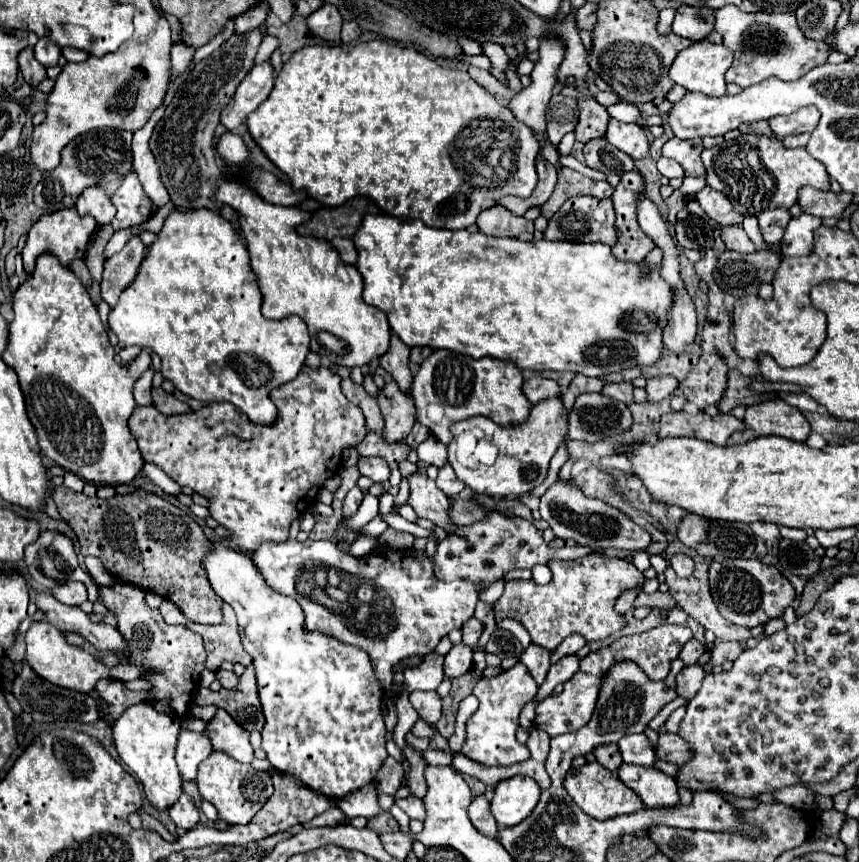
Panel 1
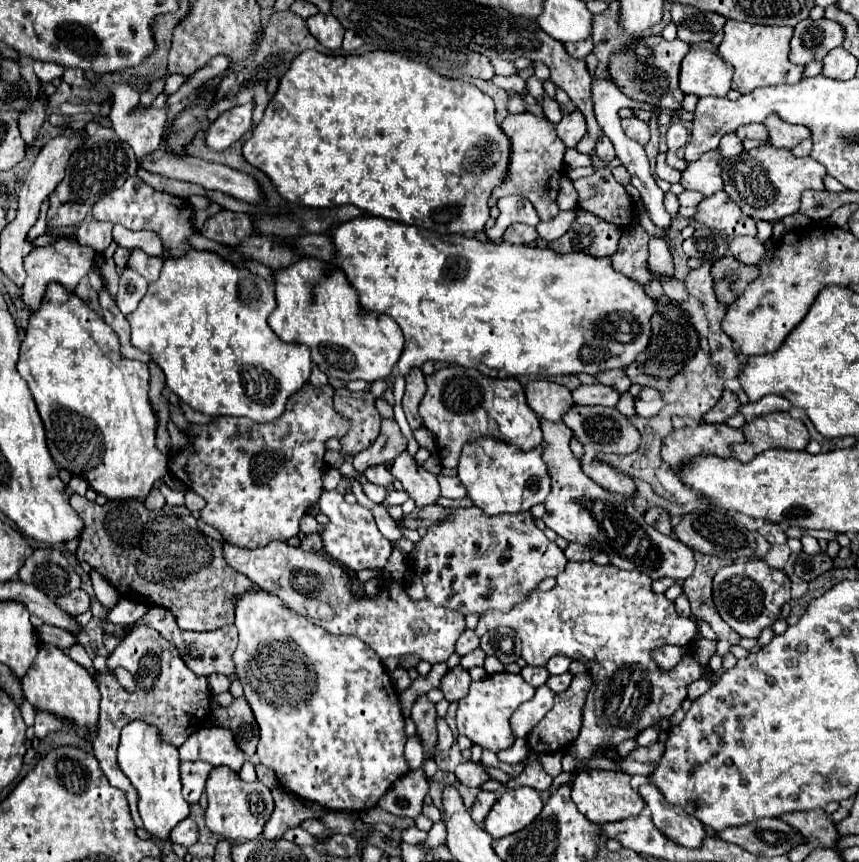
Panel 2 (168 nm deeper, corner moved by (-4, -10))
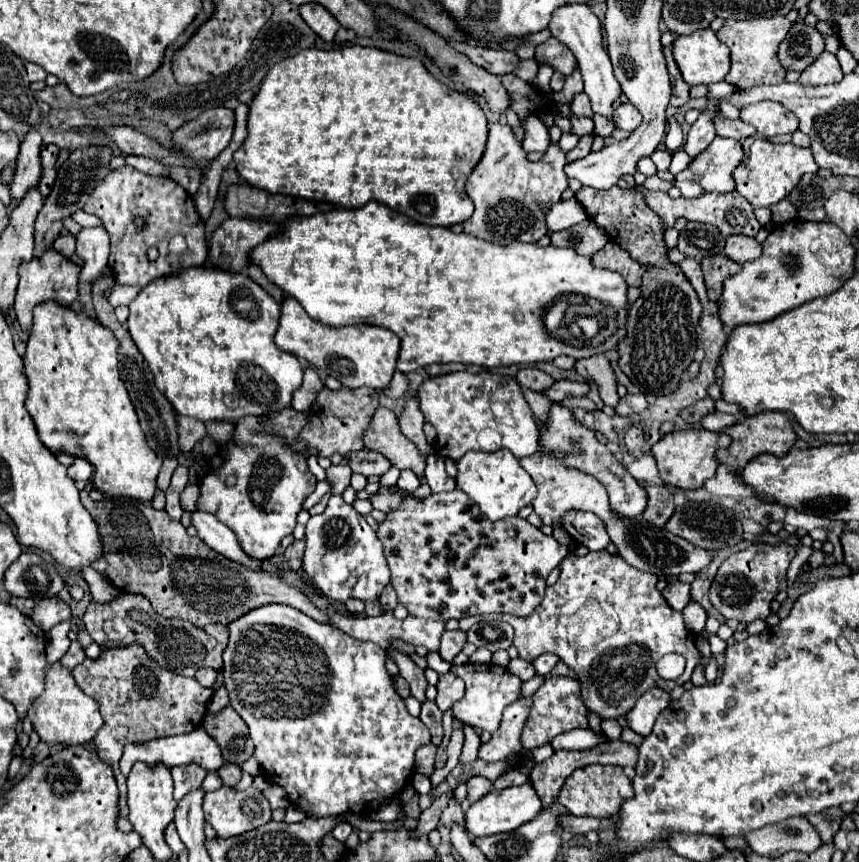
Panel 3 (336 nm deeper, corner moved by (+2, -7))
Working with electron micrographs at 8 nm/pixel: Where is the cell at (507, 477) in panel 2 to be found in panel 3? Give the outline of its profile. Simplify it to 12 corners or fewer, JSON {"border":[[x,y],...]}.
{"border":[[470,451],[456,485],[490,521],[538,489],[510,451]]}

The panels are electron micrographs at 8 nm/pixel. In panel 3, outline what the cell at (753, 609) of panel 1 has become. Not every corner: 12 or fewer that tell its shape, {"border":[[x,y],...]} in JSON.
{"border":[[752,543],[718,569],[710,601],[752,623],[788,587],[796,549]]}

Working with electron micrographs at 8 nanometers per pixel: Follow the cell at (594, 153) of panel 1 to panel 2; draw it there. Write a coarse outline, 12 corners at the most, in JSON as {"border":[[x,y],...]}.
{"border":[[602,136],[596,144],[596,156],[612,160],[614,146]]}

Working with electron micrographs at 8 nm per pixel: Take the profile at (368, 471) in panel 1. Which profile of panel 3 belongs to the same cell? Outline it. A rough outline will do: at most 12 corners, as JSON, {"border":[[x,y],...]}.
{"border":[[362,449],[350,453],[354,473],[384,475],[390,463]]}

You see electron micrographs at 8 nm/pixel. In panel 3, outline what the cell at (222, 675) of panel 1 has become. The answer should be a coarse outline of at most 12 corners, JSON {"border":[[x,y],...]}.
{"border":[[198,669],[196,679],[202,687],[216,683],[214,669]]}

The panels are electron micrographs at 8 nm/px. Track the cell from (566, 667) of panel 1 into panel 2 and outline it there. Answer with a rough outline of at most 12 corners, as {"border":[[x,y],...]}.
{"border":[[540,686],[510,718],[512,734],[524,738],[554,706],[554,692]]}

